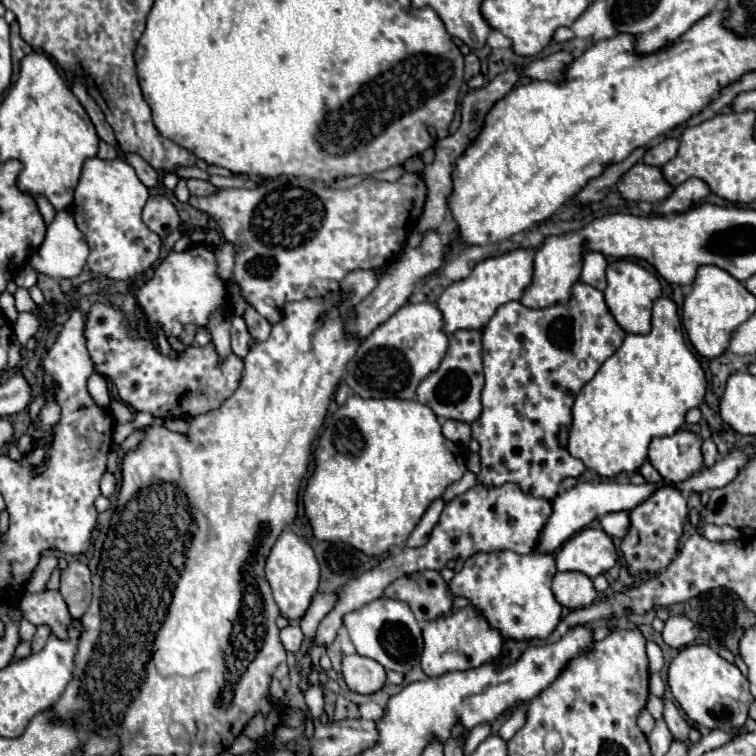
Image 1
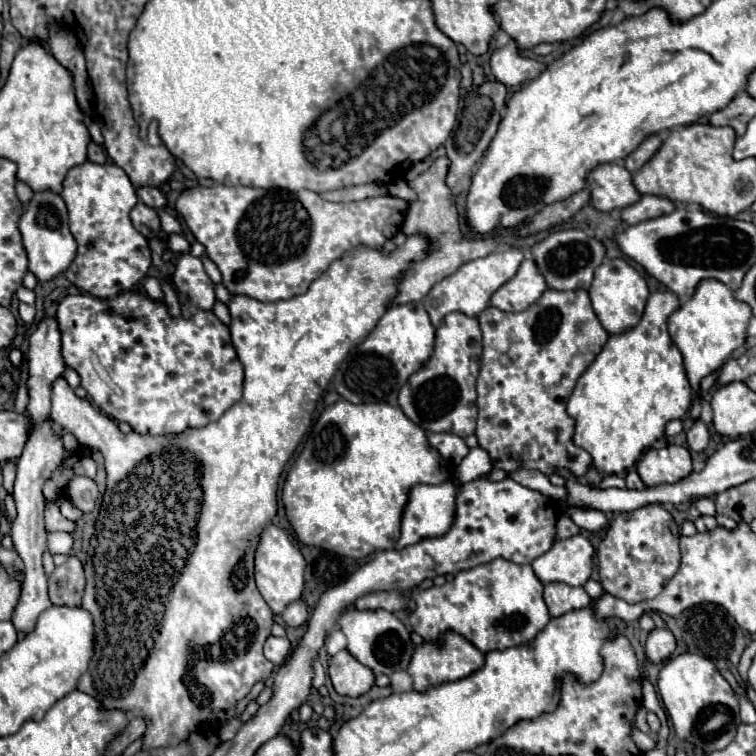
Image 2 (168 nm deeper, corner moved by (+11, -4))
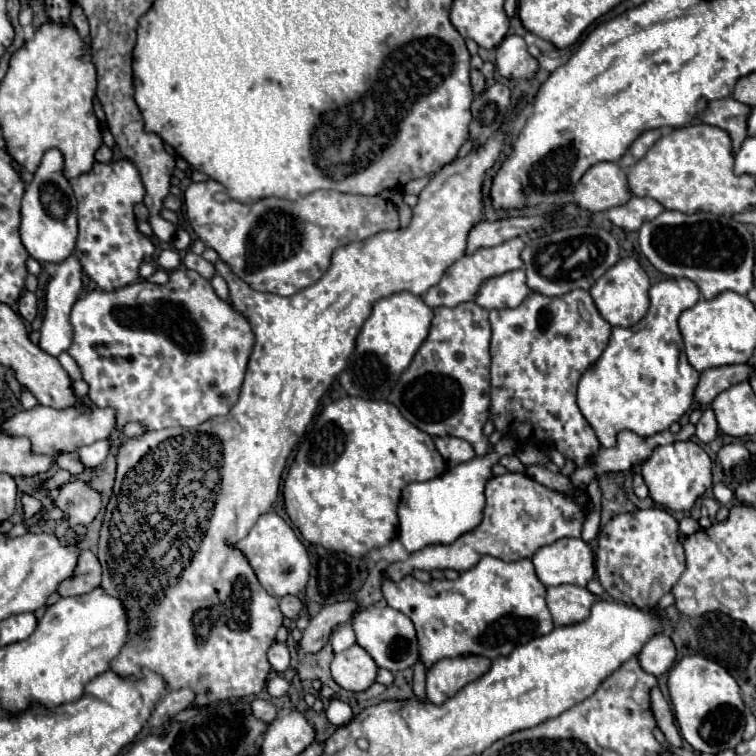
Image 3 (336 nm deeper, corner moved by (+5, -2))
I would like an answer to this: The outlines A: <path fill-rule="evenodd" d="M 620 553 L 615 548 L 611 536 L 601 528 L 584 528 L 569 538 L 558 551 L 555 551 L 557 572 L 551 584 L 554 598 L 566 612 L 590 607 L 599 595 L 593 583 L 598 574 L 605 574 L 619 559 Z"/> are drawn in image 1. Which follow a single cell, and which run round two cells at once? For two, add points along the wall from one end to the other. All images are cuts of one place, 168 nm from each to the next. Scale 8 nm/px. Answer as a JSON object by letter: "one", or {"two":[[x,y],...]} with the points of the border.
{"A":{"two":[[557,571],[579,571],[591,579]]}}

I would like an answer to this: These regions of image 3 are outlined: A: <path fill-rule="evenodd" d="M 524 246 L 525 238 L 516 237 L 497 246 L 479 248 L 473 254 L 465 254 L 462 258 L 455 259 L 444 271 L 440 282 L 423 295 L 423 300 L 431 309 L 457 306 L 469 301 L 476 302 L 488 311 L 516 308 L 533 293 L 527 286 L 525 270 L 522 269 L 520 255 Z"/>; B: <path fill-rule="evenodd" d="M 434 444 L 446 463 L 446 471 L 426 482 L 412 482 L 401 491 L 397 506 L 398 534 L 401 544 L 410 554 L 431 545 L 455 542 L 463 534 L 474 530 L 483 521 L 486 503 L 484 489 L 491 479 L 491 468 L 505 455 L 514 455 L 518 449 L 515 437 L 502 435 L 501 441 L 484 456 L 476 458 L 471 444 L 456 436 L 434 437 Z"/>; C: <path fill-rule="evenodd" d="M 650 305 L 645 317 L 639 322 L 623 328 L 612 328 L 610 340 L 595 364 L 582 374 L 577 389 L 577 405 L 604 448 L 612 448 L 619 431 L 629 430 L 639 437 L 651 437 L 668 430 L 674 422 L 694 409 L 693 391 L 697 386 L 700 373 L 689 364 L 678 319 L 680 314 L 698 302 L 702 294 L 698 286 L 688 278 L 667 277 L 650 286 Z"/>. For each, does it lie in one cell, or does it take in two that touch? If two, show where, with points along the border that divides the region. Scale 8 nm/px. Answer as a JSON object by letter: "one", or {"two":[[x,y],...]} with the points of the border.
{"A":{"two":[[521,269],[512,269],[489,277],[478,288],[474,300]]},"B":{"two":[[475,457],[461,462],[447,468]]},"C":"one"}

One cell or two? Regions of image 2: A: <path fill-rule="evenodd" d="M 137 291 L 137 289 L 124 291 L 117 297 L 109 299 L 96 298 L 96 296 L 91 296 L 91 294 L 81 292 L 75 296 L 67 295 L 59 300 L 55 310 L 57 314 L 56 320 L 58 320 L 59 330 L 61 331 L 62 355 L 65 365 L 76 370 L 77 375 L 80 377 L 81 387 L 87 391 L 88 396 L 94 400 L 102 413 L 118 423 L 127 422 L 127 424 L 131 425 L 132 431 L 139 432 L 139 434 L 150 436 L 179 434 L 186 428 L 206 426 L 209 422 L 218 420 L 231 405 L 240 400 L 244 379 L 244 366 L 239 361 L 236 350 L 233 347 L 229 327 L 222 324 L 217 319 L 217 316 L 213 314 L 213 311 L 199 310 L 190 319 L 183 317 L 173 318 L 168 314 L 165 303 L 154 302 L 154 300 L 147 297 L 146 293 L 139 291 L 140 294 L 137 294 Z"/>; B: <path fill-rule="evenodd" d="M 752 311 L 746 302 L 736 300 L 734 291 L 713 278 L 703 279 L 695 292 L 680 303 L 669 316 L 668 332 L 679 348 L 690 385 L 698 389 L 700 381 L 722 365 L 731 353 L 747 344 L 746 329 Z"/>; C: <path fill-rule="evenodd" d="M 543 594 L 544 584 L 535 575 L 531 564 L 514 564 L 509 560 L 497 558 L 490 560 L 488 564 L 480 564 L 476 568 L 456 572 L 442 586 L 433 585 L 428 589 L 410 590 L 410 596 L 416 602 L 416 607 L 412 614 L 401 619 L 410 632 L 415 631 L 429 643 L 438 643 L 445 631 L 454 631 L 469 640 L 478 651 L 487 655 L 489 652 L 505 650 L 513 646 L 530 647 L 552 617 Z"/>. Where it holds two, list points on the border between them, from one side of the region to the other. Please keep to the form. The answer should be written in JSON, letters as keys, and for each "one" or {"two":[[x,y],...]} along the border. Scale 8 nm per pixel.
{"A":"one","B":"one","C":"one"}

